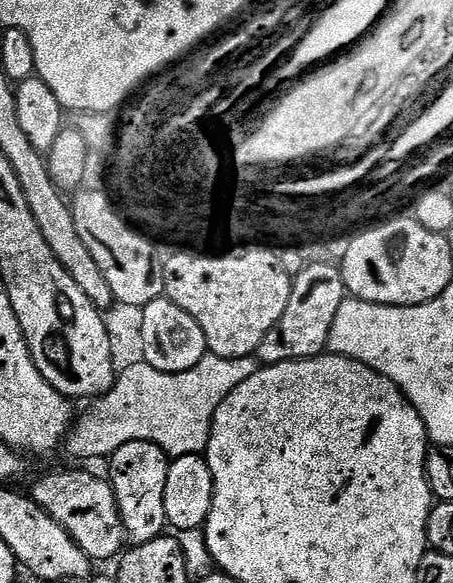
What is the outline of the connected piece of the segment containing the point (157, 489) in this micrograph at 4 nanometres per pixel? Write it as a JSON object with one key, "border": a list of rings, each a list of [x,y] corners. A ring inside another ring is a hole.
{"border":[[[150,441],[123,443],[123,447],[119,447],[119,451],[108,458],[107,480],[113,486],[125,536],[133,545],[142,545],[166,532],[163,490],[167,488],[170,460],[161,448]]]}

